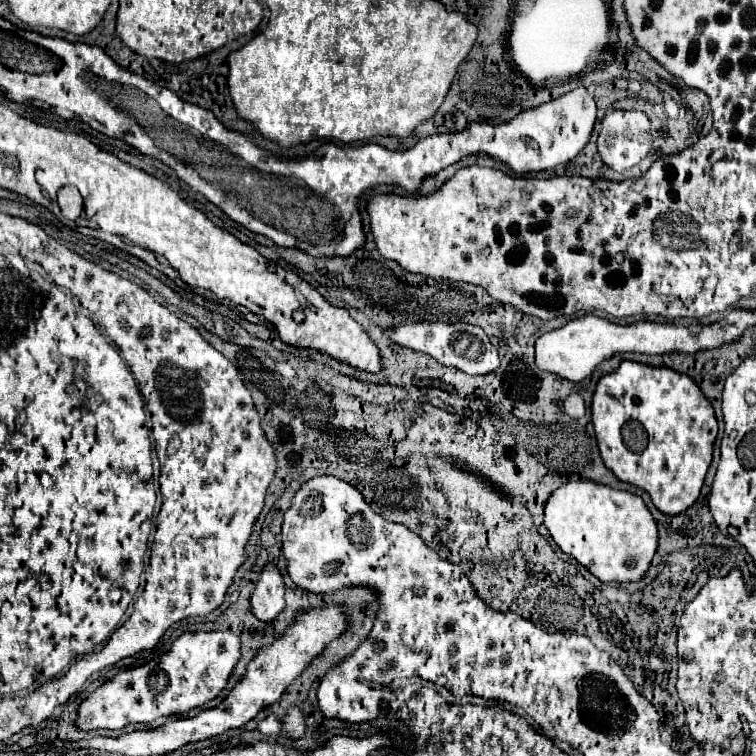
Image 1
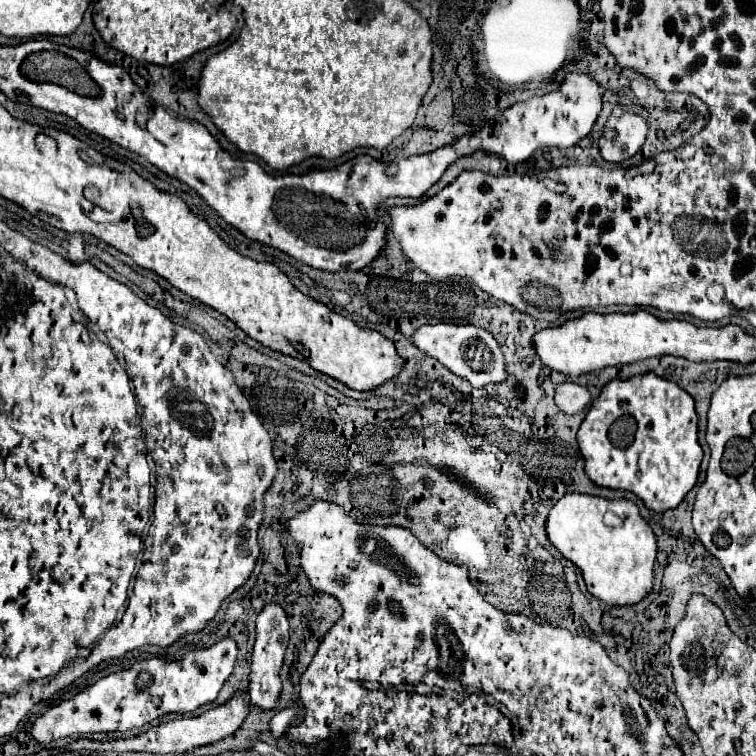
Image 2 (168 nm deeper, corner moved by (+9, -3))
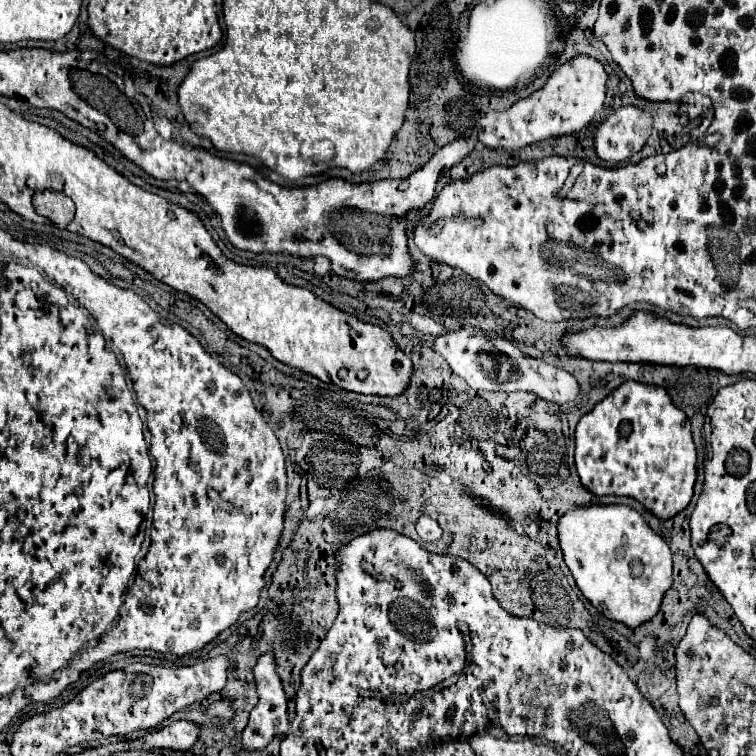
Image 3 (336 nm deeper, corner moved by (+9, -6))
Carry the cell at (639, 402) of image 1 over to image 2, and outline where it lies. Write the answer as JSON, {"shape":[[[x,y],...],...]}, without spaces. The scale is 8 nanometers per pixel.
{"shape":[[[655,373],[613,379],[593,401],[579,427],[577,441],[585,457],[585,471],[593,483],[635,493],[647,509],[665,513],[675,509],[697,483],[703,459],[697,441],[699,417],[687,391]]]}

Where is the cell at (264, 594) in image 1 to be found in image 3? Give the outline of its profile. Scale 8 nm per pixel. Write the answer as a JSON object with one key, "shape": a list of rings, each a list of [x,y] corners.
{"shape":[[[267,652],[265,656],[259,658],[259,662],[257,662],[253,674],[255,674],[255,682],[257,682],[259,702],[257,702],[257,706],[251,710],[249,724],[247,724],[247,728],[243,730],[243,734],[241,734],[241,746],[245,746],[245,750],[249,750],[249,752],[265,750],[267,744],[269,744],[275,736],[281,736],[281,734],[287,734],[287,732],[289,732],[287,698],[285,698],[281,680],[279,680],[279,676],[277,676],[277,672],[275,672],[273,652]]]}

